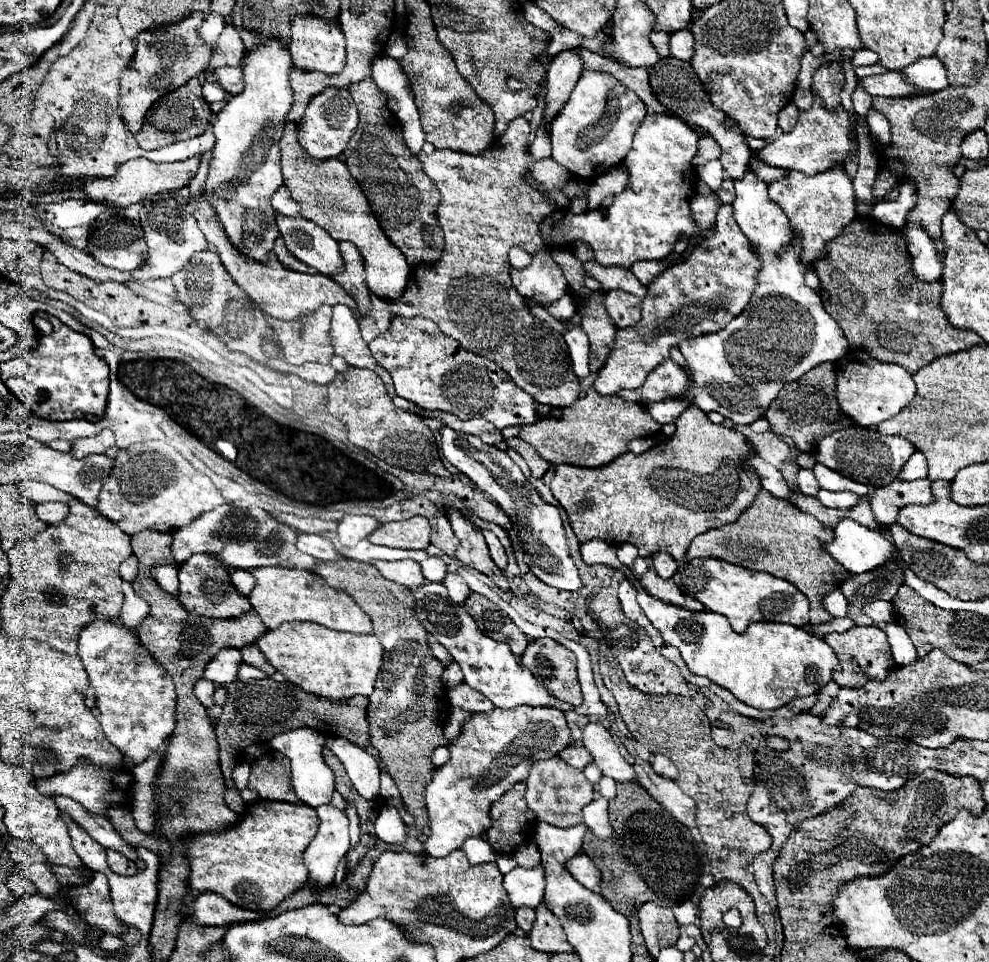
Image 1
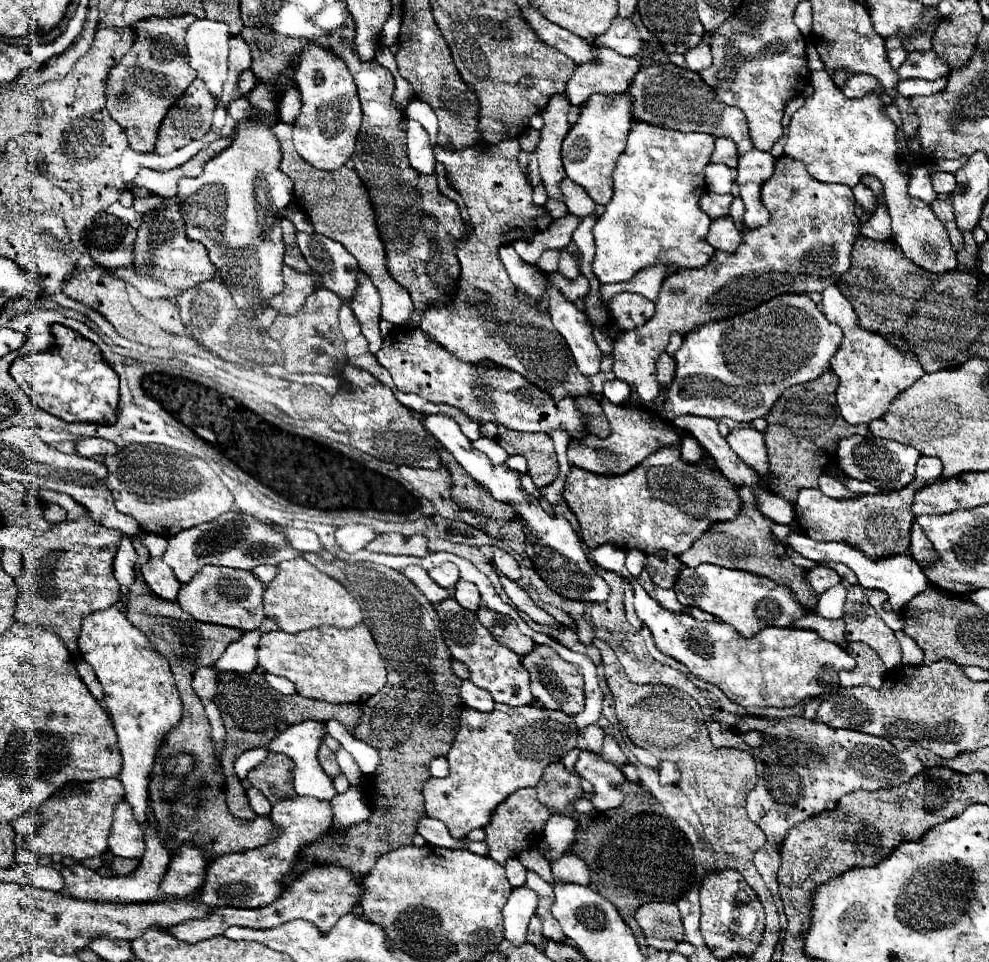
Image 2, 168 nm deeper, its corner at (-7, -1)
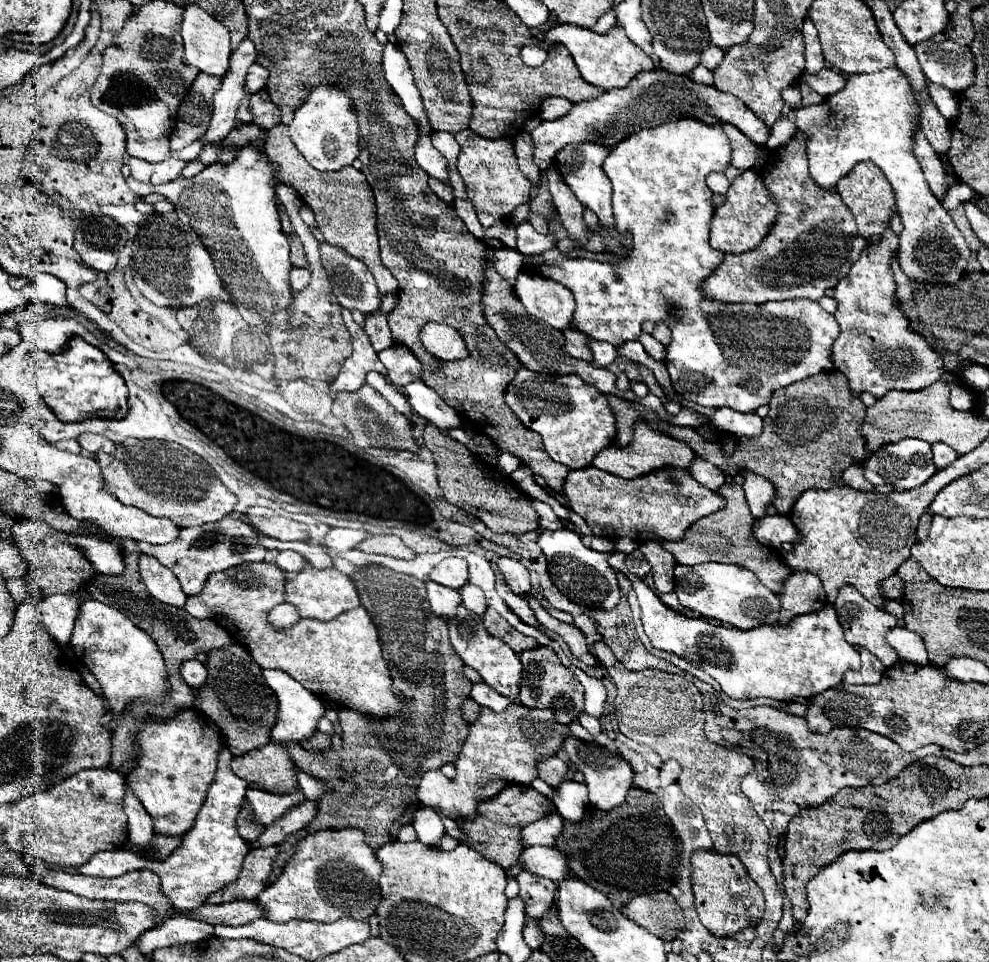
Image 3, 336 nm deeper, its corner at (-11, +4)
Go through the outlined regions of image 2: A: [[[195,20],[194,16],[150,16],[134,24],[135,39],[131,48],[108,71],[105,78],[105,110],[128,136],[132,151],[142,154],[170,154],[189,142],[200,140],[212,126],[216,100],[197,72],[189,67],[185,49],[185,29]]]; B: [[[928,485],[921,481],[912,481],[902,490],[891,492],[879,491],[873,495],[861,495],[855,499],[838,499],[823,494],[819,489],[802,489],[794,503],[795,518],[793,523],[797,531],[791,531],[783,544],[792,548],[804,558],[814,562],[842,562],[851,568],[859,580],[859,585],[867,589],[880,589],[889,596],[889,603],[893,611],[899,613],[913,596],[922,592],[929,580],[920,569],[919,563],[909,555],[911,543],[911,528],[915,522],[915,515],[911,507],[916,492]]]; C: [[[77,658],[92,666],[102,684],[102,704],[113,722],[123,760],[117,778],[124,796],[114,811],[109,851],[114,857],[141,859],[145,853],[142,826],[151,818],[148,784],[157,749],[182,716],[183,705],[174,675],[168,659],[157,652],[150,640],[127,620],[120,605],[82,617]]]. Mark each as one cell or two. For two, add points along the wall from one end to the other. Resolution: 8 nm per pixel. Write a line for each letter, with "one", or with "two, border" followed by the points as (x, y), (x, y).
A: two, border (196, 77), (162, 118), (153, 152)
B: two, border (797, 531), (817, 541), (846, 543), (872, 559), (907, 554)
C: two, border (123, 801), (128, 804), (132, 817), (141, 826)

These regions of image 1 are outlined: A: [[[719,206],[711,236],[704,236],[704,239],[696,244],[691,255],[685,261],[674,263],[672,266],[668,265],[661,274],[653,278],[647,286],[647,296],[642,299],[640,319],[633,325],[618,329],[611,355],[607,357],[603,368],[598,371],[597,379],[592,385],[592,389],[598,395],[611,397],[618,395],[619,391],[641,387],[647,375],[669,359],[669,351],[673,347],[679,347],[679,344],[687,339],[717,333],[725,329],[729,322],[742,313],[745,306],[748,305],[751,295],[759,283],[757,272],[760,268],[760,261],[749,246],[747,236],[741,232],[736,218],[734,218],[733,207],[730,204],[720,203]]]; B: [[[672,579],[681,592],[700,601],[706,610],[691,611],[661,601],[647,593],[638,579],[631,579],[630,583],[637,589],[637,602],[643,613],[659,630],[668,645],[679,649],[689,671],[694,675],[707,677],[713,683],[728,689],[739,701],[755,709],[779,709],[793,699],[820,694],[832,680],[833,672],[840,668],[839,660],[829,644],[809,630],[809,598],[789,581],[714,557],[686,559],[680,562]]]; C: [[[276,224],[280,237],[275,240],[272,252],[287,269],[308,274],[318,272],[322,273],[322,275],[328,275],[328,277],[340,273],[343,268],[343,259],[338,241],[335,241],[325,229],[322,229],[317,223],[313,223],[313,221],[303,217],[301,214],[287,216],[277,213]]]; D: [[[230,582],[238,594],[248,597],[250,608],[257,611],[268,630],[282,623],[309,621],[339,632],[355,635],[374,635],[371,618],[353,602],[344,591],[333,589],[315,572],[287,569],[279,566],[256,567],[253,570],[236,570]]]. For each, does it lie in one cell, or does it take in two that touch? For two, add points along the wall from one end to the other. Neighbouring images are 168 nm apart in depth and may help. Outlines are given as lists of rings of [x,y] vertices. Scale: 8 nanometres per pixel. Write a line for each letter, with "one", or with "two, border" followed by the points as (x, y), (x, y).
A: one
B: two, border (706, 610), (722, 614), (737, 632), (742, 632), (755, 620), (808, 628)
C: two, border (280, 236), (284, 246), (291, 253), (309, 264), (316, 271)
D: two, border (250, 570), (255, 581), (254, 587), (248, 596)

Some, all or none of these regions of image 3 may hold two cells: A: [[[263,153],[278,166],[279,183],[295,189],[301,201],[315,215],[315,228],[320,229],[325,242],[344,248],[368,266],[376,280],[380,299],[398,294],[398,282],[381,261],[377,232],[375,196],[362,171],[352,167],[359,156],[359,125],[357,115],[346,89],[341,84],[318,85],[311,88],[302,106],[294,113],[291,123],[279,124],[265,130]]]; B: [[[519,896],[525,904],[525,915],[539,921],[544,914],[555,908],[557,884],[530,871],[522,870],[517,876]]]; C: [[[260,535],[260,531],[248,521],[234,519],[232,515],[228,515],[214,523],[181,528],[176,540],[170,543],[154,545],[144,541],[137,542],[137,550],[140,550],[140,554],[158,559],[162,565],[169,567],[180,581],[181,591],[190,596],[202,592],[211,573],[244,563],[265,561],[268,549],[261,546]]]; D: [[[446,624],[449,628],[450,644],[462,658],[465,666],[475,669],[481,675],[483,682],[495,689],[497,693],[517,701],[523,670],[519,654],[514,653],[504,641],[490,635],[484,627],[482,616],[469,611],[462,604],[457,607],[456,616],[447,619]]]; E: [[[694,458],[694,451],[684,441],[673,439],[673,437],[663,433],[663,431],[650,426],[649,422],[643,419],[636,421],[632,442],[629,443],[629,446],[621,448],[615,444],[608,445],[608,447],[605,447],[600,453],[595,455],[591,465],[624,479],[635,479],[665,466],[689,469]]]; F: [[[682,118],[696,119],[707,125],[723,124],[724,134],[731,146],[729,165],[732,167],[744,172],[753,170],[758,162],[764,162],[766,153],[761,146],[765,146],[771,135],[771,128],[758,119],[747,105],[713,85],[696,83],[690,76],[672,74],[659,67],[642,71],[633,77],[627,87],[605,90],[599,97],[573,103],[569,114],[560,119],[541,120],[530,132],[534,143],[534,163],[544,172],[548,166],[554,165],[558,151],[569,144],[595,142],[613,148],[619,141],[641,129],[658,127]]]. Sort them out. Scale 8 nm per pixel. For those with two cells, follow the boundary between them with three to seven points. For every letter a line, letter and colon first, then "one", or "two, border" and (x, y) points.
A: two, border (288, 125), (288, 133), (294, 146), (317, 170), (338, 170), (347, 164), (351, 165)
B: one
C: one
D: one
E: one
F: two, border (723, 124), (725, 122), (733, 124), (750, 140), (760, 146)

